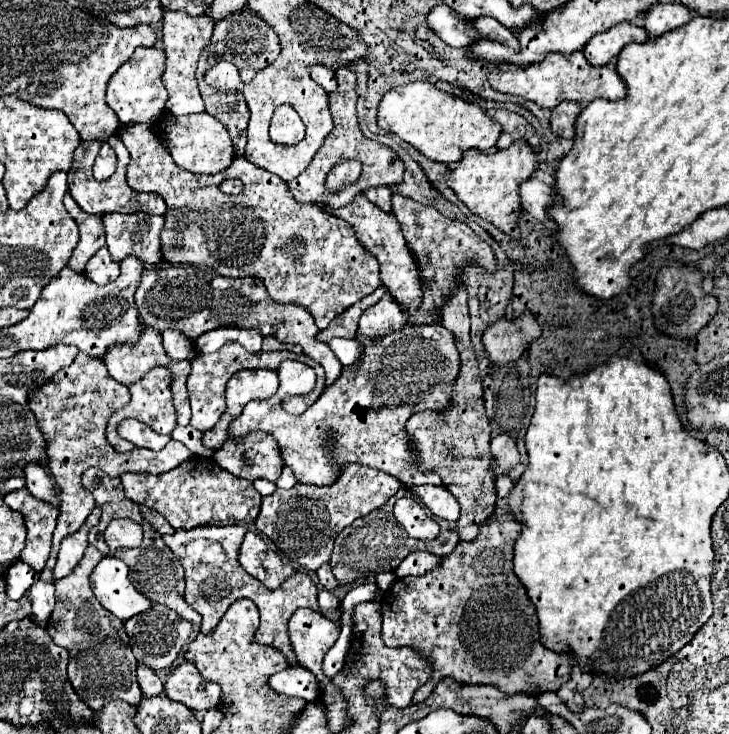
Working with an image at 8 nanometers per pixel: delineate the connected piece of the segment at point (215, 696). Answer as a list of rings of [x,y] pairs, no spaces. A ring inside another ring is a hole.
[[[191,660],[181,662],[165,682],[165,694],[191,710],[209,710],[219,704],[221,686],[205,680]]]

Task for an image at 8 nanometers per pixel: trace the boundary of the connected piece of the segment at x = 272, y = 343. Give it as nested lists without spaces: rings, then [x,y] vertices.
[[[265,336],[265,338],[263,338],[263,350],[293,350],[293,352],[301,352],[299,346],[281,344],[281,342],[277,342],[273,336]]]

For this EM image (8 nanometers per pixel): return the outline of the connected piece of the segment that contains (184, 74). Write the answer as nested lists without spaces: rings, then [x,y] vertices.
[[[163,8],[163,46],[165,46],[165,54],[167,54],[167,68],[163,72],[163,84],[169,92],[169,100],[167,100],[167,110],[173,112],[175,116],[181,114],[193,114],[193,112],[205,112],[201,94],[199,94],[199,86],[195,80],[195,70],[197,70],[197,58],[201,54],[201,50],[209,44],[211,32],[213,32],[213,24],[209,20],[209,16],[189,16],[187,12],[181,10],[169,10]]]

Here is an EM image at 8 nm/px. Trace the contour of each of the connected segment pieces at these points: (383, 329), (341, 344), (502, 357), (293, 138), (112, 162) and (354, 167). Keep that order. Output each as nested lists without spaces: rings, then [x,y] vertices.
[[[385,292],[383,298],[369,306],[363,314],[361,314],[361,320],[359,320],[359,334],[365,334],[369,338],[373,336],[383,336],[383,334],[389,334],[393,330],[401,330],[405,326],[405,318],[401,316],[401,310],[399,310],[399,304],[395,302],[395,298]]]
[[[333,338],[329,342],[329,346],[331,346],[333,354],[343,362],[343,366],[351,366],[359,358],[359,354],[361,354],[361,346],[357,342],[353,342],[353,340]]]
[[[525,310],[517,318],[501,316],[497,324],[491,324],[483,332],[483,344],[489,354],[489,360],[497,366],[505,366],[509,362],[519,360],[519,356],[527,350],[529,342],[539,334],[541,328],[533,312]]]
[[[279,106],[273,114],[269,136],[277,144],[297,144],[301,140],[301,118],[291,106]]]
[[[103,144],[101,150],[99,150],[99,156],[95,158],[93,165],[93,176],[96,180],[106,180],[115,172],[115,166],[117,166],[117,158],[115,158],[115,152]]]
[[[341,160],[337,162],[325,182],[325,190],[327,192],[339,192],[345,186],[357,182],[361,176],[361,162],[359,160]]]

